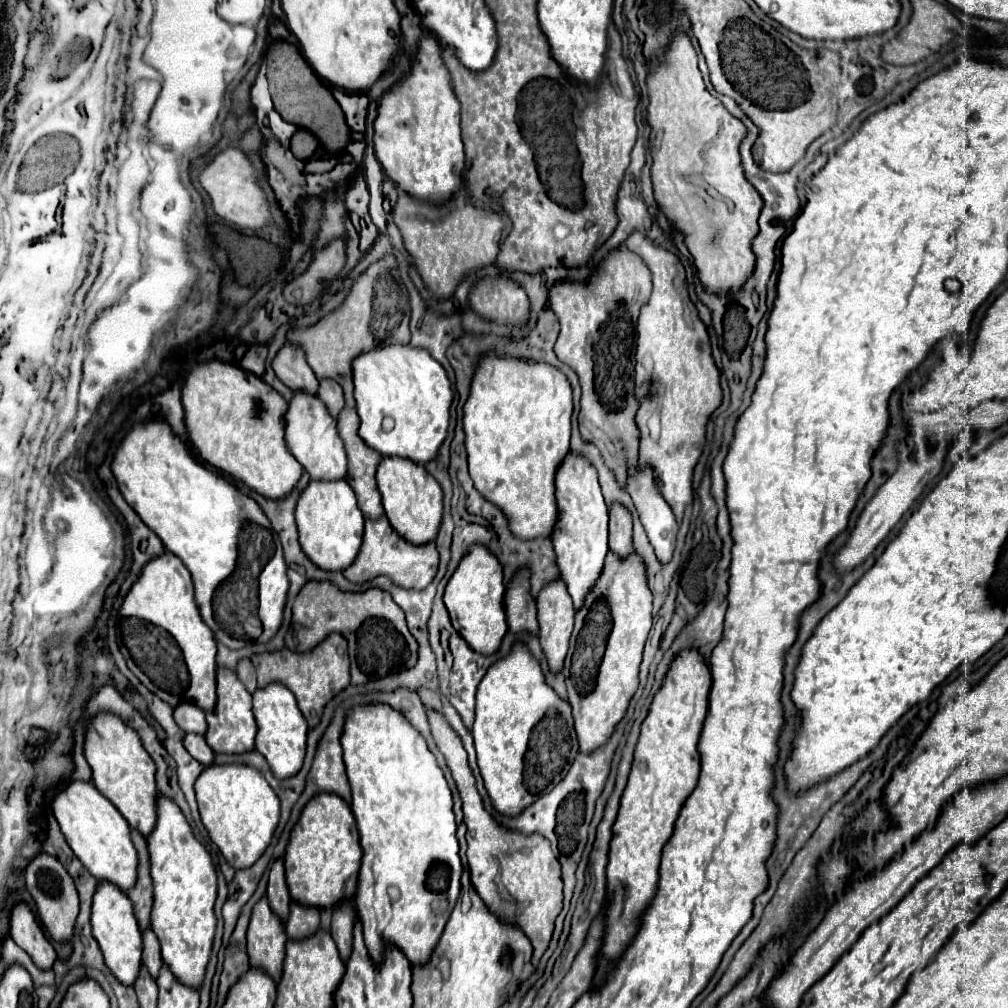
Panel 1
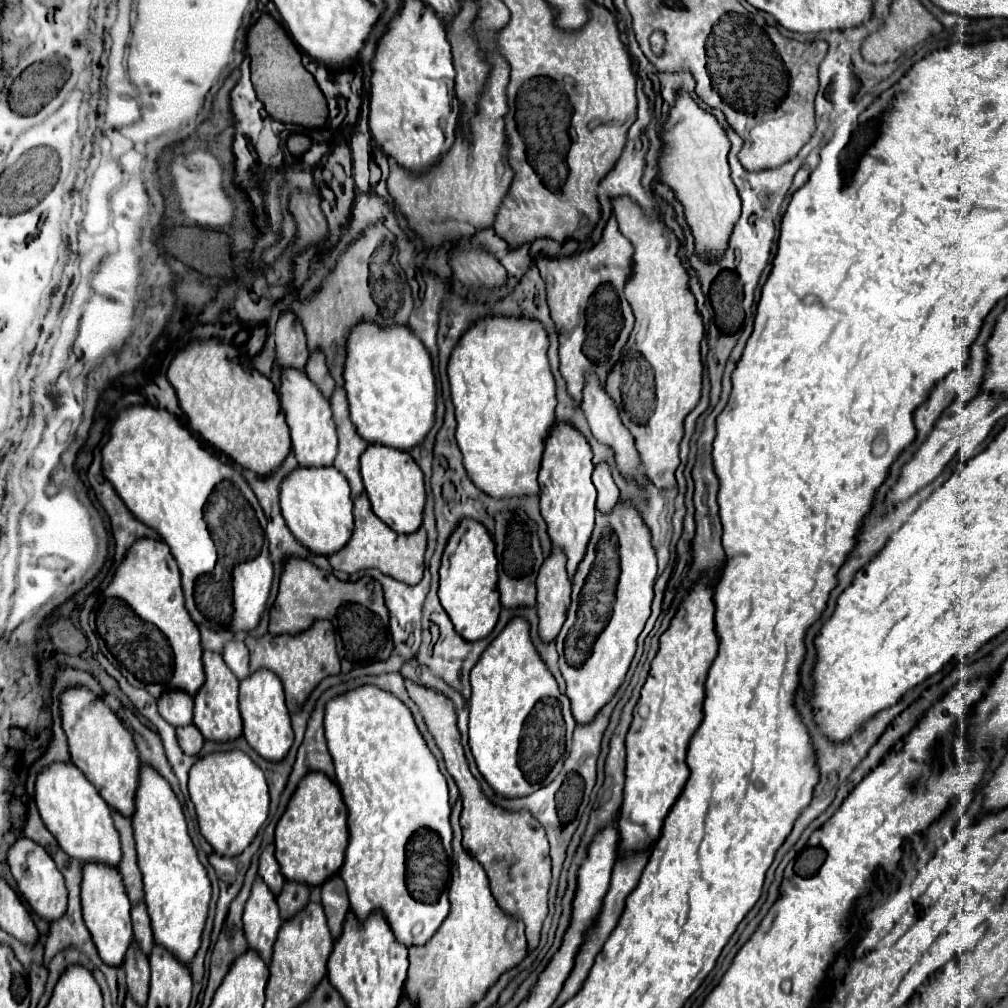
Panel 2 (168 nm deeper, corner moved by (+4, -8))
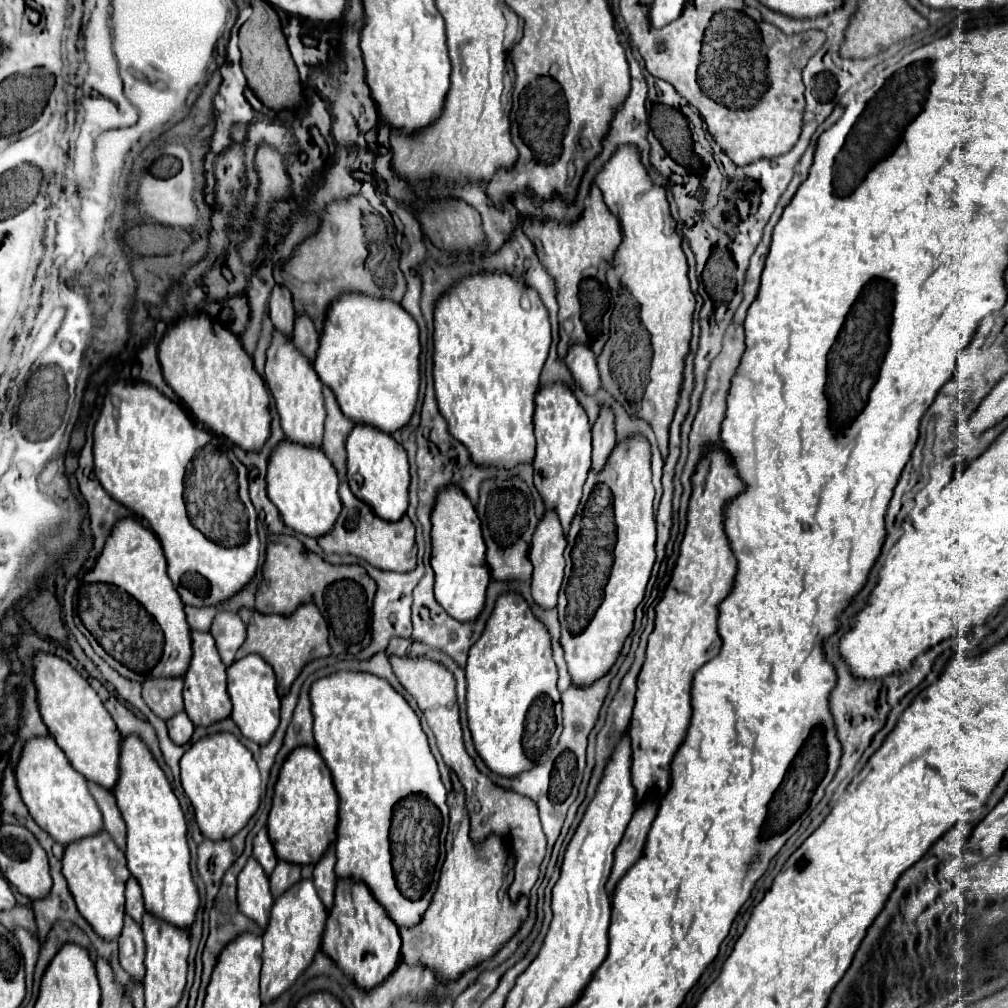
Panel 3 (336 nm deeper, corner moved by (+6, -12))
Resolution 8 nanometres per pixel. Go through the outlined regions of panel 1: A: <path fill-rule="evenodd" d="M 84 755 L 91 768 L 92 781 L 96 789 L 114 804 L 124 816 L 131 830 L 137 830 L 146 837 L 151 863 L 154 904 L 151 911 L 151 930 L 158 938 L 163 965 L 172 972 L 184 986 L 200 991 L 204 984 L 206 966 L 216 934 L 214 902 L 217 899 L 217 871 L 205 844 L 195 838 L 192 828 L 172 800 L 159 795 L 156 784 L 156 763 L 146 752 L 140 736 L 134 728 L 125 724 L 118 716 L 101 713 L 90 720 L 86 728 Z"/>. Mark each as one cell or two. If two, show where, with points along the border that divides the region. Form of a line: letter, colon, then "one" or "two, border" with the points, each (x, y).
A: two, border (159, 795), (155, 825), (146, 837)

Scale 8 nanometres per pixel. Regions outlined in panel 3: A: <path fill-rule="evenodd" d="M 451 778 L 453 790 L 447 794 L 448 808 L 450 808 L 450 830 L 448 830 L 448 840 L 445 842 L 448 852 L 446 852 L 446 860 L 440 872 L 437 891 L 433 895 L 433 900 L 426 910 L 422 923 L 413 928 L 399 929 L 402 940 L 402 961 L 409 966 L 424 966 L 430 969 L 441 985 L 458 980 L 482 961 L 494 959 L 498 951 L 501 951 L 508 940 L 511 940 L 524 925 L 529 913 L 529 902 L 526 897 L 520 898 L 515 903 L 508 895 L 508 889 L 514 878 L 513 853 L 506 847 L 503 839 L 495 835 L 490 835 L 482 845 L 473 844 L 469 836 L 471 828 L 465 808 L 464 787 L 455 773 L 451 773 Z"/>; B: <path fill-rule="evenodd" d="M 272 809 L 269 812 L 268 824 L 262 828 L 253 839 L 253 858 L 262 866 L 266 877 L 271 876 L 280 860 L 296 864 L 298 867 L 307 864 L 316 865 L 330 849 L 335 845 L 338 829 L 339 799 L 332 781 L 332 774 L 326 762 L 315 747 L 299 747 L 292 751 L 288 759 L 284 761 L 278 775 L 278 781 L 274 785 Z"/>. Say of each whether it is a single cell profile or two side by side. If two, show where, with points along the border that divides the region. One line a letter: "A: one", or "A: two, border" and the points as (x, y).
A: one
B: two, border (266, 828), (267, 836), (278, 861)

